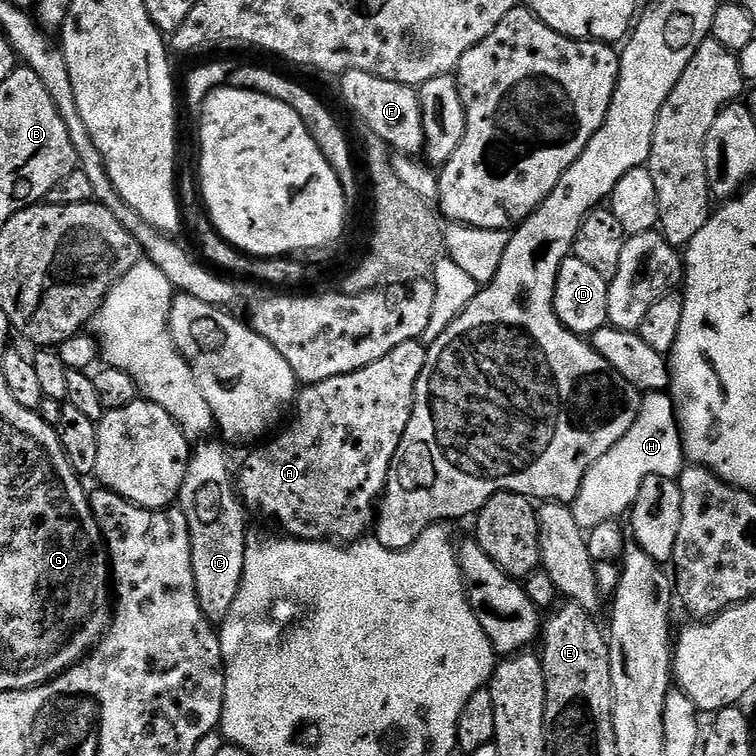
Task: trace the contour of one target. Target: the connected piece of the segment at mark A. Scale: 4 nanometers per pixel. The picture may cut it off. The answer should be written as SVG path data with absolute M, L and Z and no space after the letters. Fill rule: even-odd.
M420 340L402 342L402 346L394 346L386 358L362 366L362 370L303 385L294 401L296 417L289 422L288 429L277 431L268 440L273 439L269 444L264 442L253 447L240 472L238 468L238 491L245 505L269 516L284 531L281 533L293 540L351 542L365 539L373 531L392 459L412 417L418 378L427 357L427 347Z

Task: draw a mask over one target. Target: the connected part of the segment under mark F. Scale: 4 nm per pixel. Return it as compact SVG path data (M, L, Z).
M350 70L339 77L340 96L348 103L348 108L360 119L359 123L369 127L375 134L388 143L393 153L404 158L416 158L425 151L424 143L424 111L420 105L420 93L413 85L390 82L386 78L378 78L374 74L366 74L366 70Z

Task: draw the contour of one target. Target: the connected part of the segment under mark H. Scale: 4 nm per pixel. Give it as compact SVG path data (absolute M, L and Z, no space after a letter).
M668 392L645 393L639 401L636 418L626 432L591 467L570 507L574 520L589 532L602 522L616 520L636 503L642 482L654 475L679 479L686 467L684 445L677 425L675 404Z

